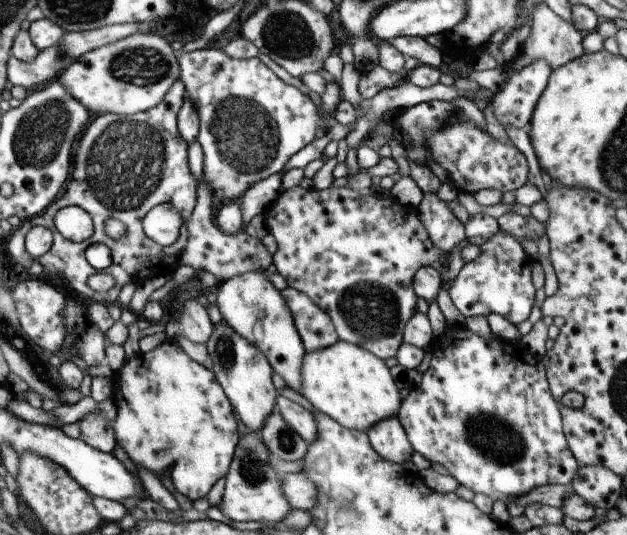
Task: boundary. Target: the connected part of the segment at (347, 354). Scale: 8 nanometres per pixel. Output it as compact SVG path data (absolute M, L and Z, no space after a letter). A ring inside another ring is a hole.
M338 340L329 348L306 352L303 358L301 395L317 410L331 416L341 426L359 432L387 418L397 416L401 394L383 359L367 349Z

